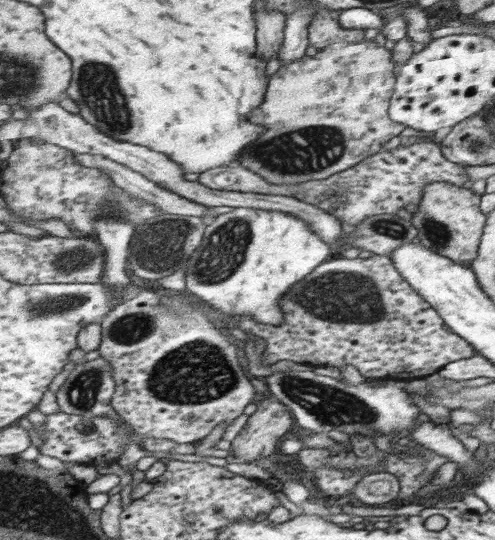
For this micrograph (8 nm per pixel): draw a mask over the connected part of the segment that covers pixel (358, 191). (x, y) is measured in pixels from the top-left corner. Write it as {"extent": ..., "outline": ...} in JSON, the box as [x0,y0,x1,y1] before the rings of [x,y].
{"extent":[295,140,469,226],"outline":[[[418,140],[407,147],[399,145],[389,151],[378,152],[363,160],[362,163],[349,168],[349,170],[338,172],[325,180],[310,180],[300,183],[298,184],[300,192],[295,197],[325,209],[340,221],[356,226],[367,217],[380,214],[396,215],[407,204],[417,205],[423,196],[424,188],[434,182],[450,182],[463,187],[465,182],[469,182],[469,180],[466,177],[466,172],[462,170],[462,165],[455,164],[455,161],[450,161],[444,155],[442,145],[432,140]]]}

